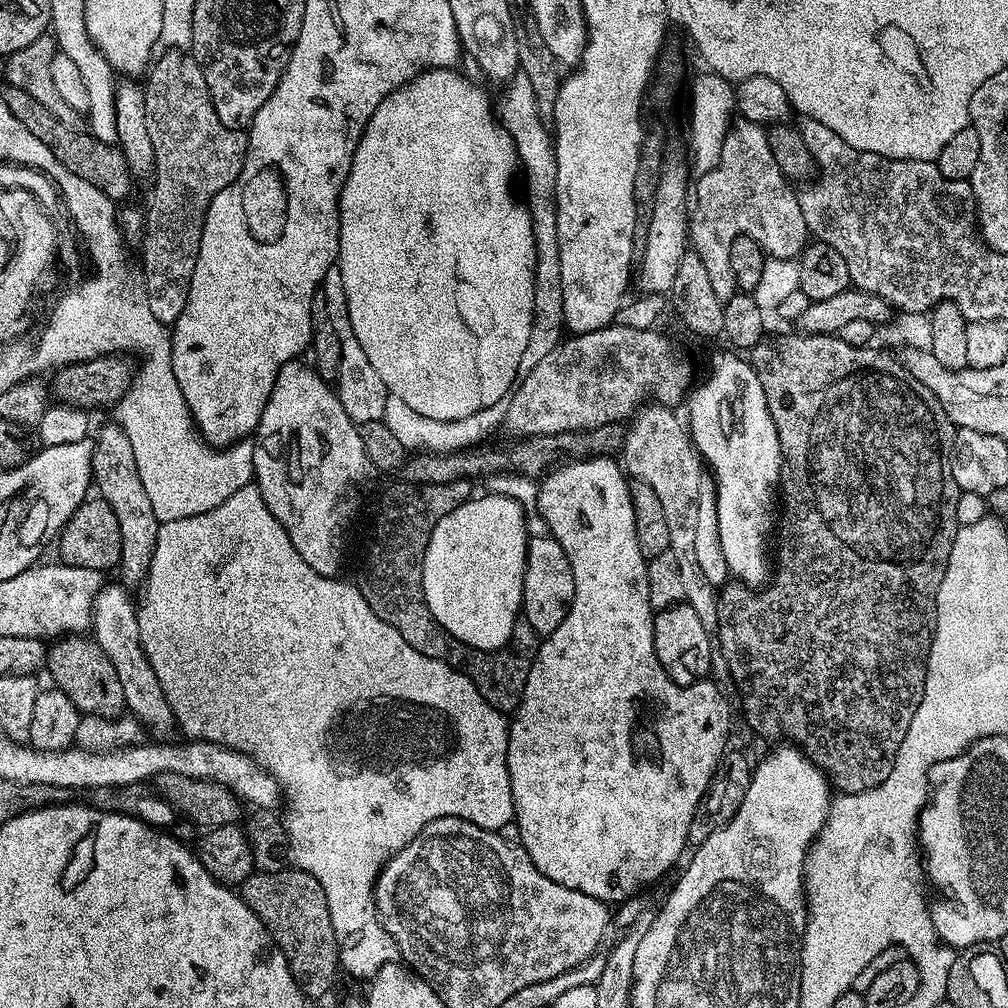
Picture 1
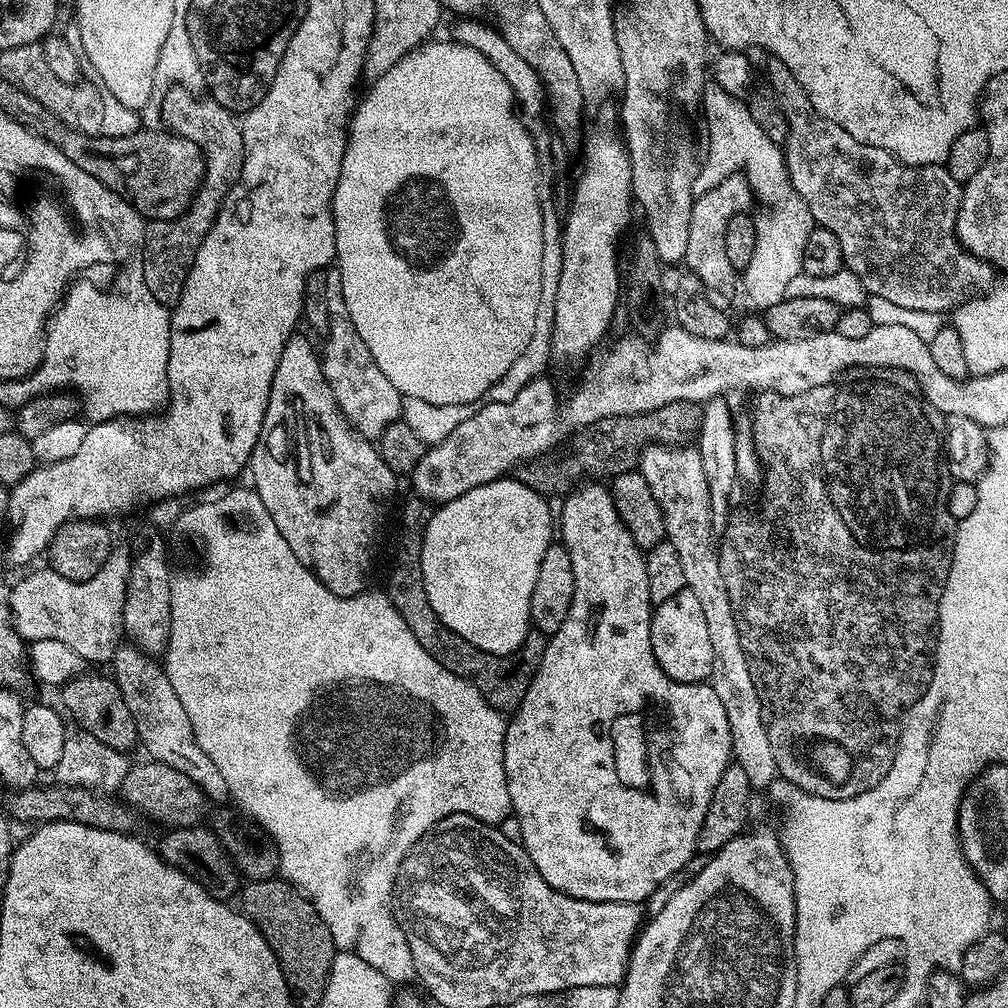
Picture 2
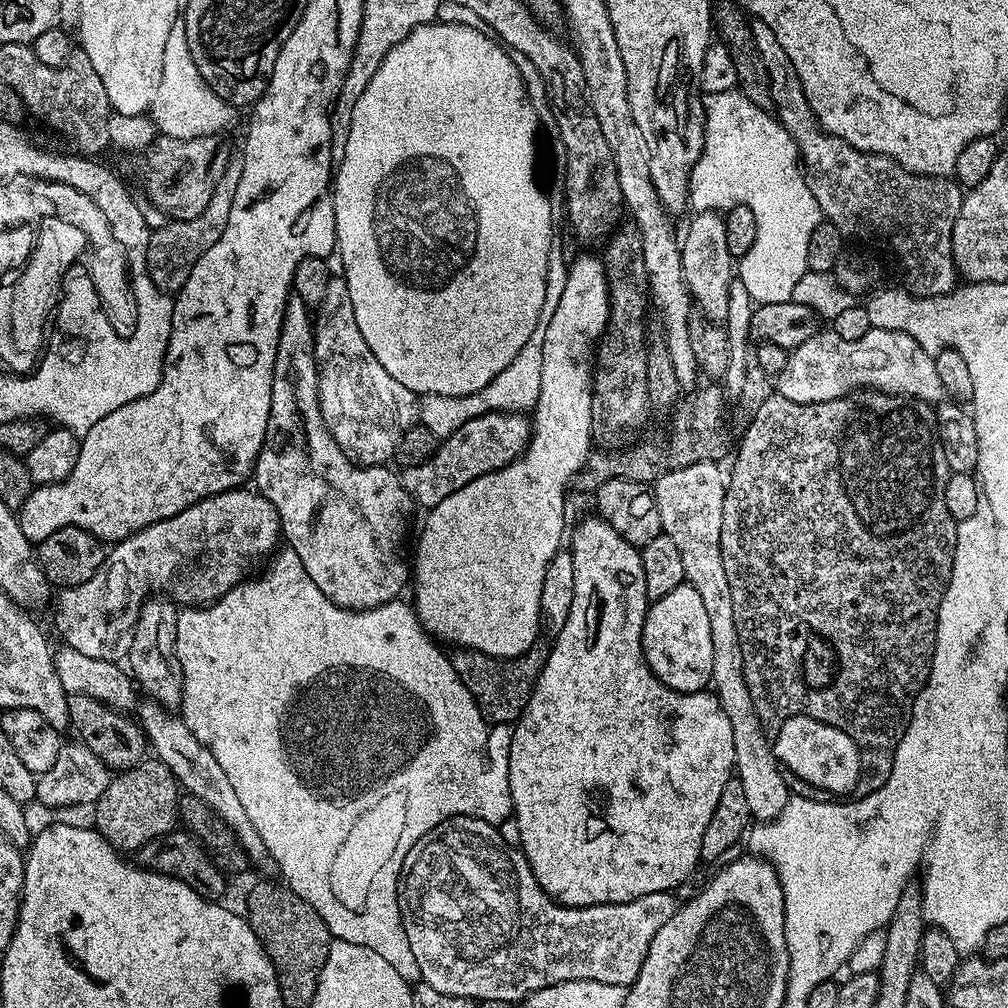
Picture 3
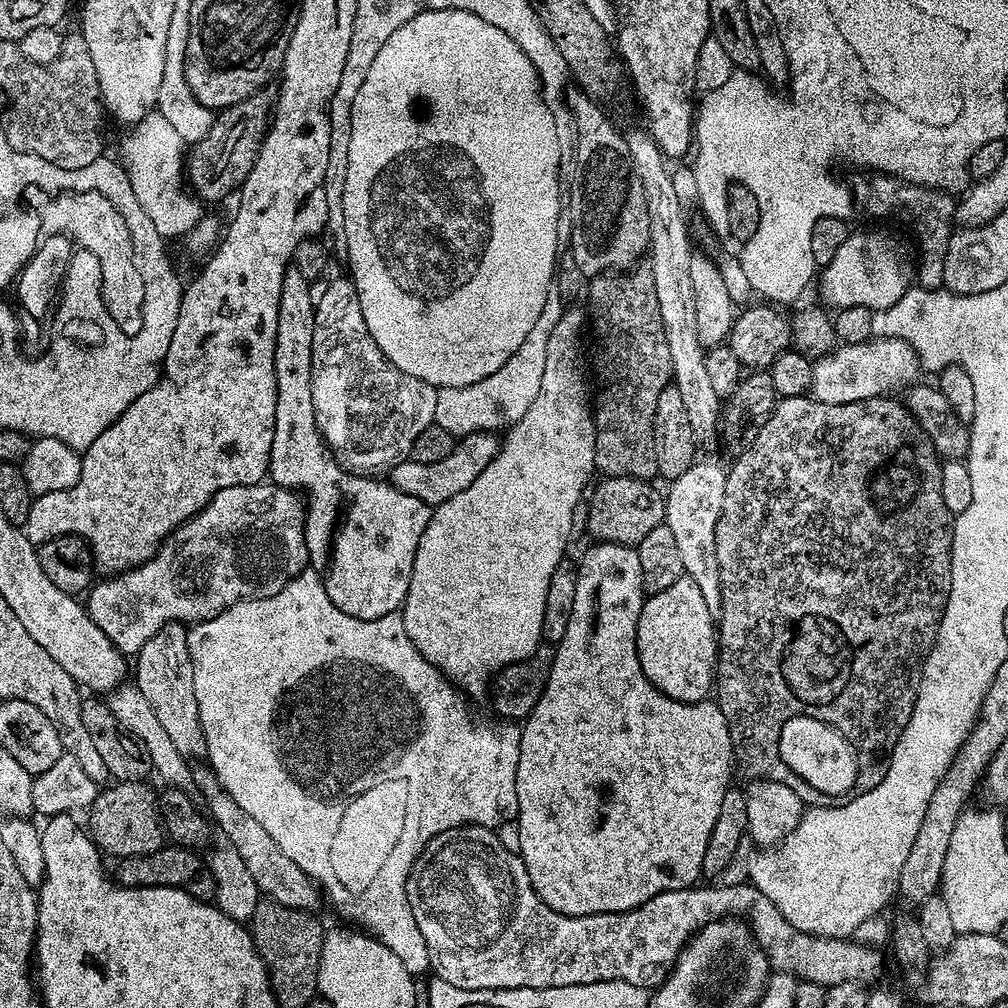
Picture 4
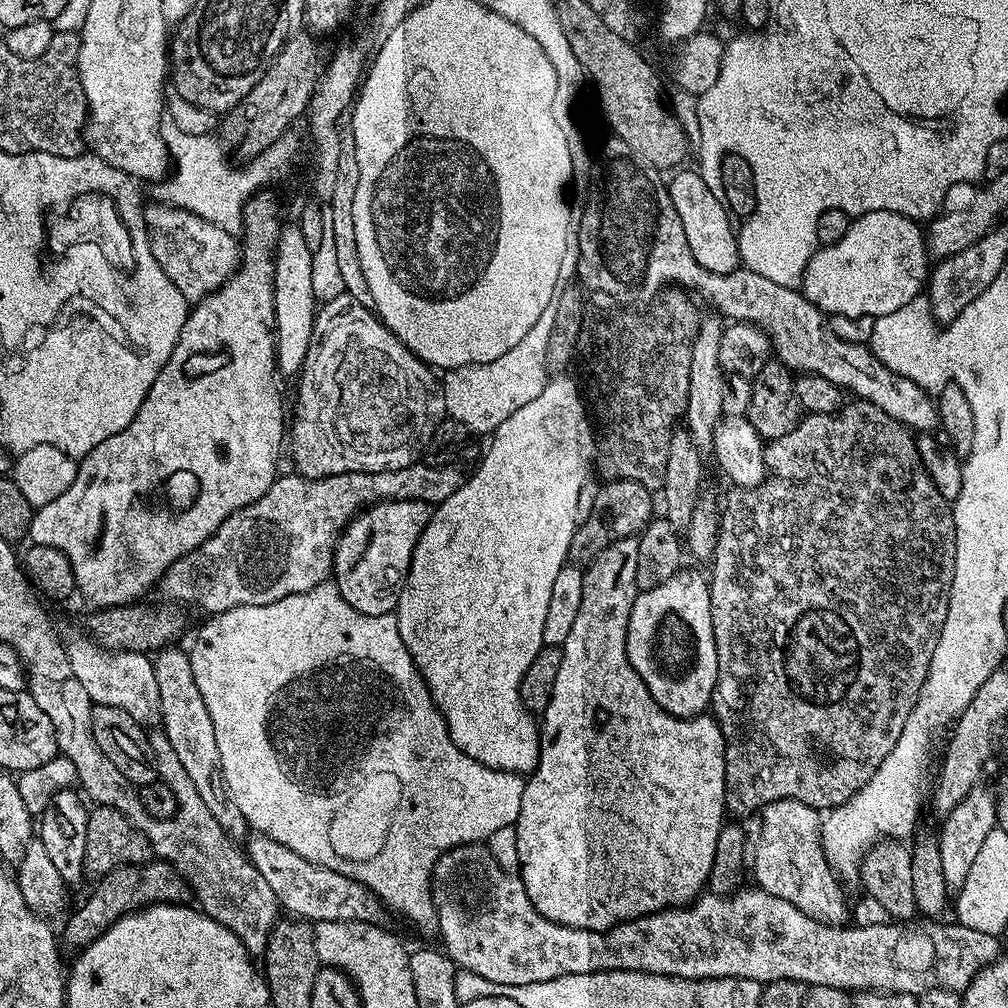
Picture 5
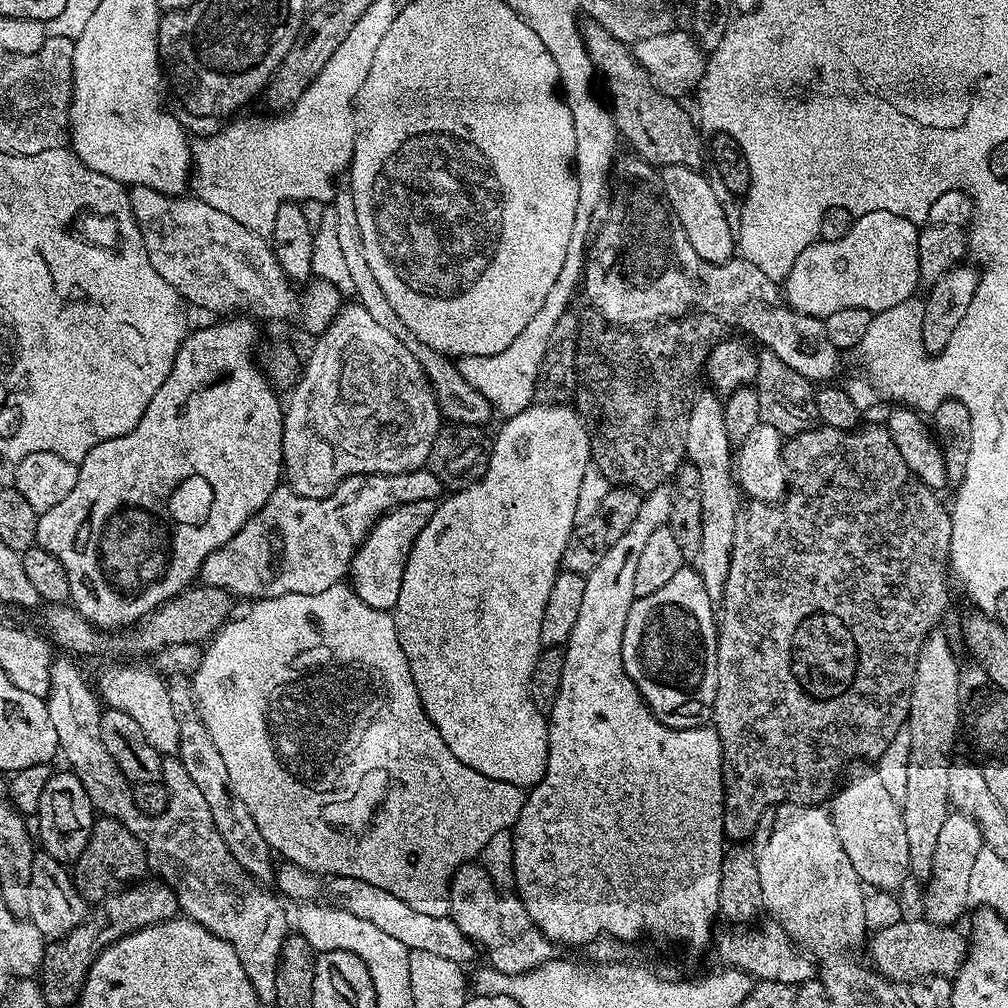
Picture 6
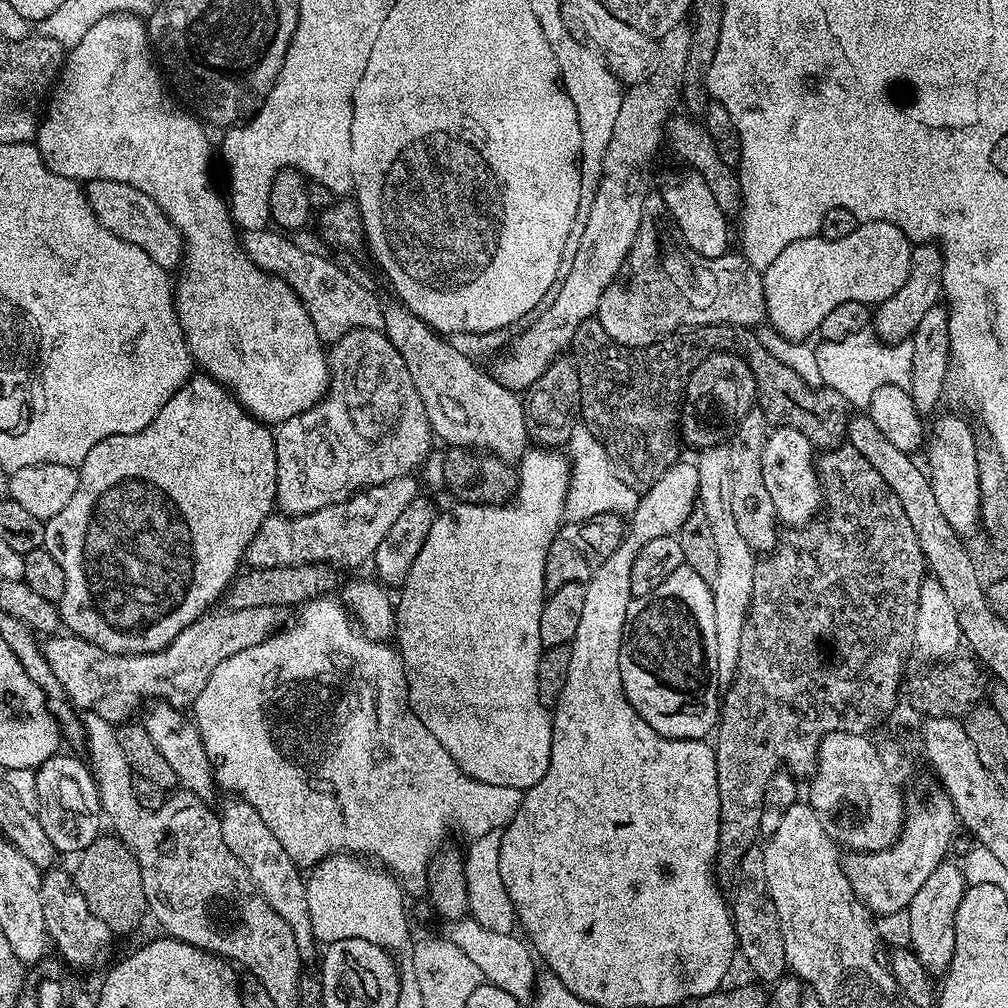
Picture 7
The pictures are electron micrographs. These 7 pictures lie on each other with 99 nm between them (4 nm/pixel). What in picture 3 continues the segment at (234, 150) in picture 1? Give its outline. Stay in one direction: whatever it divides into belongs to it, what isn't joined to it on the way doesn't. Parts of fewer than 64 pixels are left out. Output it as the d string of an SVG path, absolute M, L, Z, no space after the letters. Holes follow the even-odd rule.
M225 178L218 182L214 190L214 198L210 198L210 206L198 218L193 220L173 219L172 224L164 224L161 228L153 227L148 237L148 249L146 258L148 259L148 270L152 273L157 284L165 290L179 290L186 282L194 262L218 242L222 230L226 226L228 217L229 200L234 187L231 179Z

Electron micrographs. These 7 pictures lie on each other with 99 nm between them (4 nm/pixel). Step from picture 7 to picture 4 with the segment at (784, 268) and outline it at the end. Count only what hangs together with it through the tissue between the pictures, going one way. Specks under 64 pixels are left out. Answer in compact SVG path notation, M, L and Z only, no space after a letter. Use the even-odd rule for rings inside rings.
M853 231L835 252L833 260L819 273L818 284L819 280L825 305L833 304L836 310L846 306L866 306L879 310L892 306L898 302L898 298L902 298L902 294L906 294L914 280L914 268L911 263L908 265L894 237L884 232Z

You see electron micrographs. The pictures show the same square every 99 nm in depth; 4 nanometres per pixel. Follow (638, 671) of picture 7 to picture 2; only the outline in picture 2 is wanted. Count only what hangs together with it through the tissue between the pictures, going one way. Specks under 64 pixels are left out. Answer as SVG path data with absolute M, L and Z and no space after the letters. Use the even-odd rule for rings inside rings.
M684 587L674 598L655 605L650 622L650 646L658 666L671 680L683 684L702 684L711 677L714 666L714 646L710 646L710 629L702 615L702 602Z

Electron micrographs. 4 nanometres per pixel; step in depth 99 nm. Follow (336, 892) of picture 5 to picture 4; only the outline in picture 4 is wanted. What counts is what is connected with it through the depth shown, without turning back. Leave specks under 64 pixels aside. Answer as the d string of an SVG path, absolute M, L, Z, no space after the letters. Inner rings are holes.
M196 766L192 769L194 789L204 795L203 803L206 805L207 815L214 821L219 835L221 832L228 839L225 841L231 848L238 850L238 858L246 862L246 870L250 870L250 875L254 877L261 893L265 897L282 902L282 906L316 910L320 900L322 904L322 892L316 881L311 880L301 868L294 866L294 862L290 862L290 858L286 858L286 854L278 850L274 838L270 838L270 834L266 834L266 830L262 830L262 826L258 826L258 822L254 822L254 818L250 818L250 814L246 814L246 810L242 810L242 806L238 806L238 802L234 802L234 798L224 792L224 787L218 782L211 767L203 767Z

